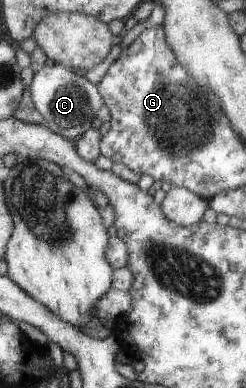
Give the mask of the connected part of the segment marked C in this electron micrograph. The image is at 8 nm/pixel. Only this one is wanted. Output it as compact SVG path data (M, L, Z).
M53 63L52 66L44 65L35 69L29 87L34 106L44 116L45 125L52 132L74 142L86 130L90 130L100 123L97 113L103 104L103 98L100 96L97 86L66 66Z

